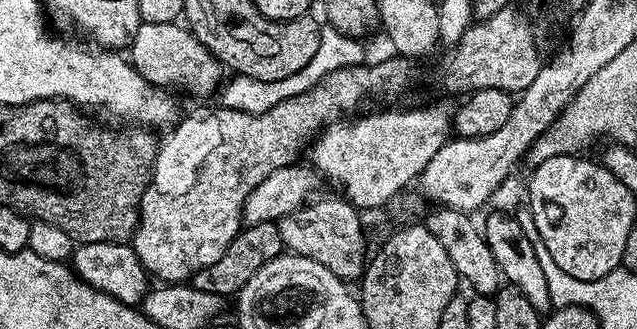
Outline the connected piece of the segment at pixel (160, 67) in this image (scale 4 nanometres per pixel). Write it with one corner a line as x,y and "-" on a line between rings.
181,22
142,23
128,48
128,58
134,67
150,83
157,87
175,89
183,87
194,95
210,95
224,83
224,64
214,52
209,51
189,26

